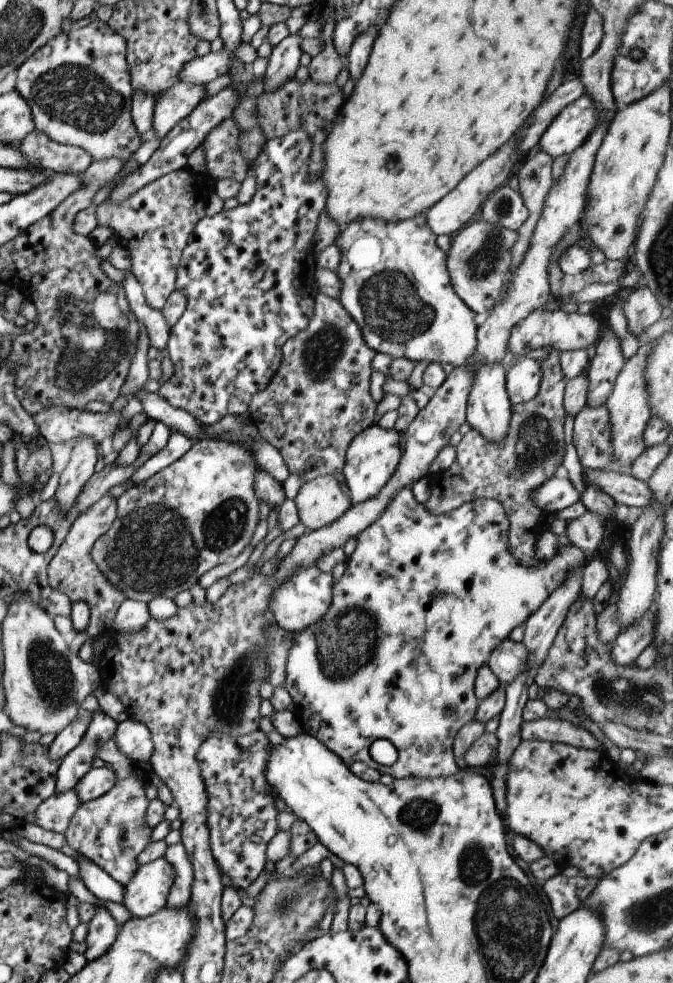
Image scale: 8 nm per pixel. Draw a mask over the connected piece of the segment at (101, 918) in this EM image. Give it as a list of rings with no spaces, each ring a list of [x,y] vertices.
[[[96,907],[94,918],[90,920],[87,927],[86,951],[83,953],[83,957],[86,958],[87,962],[92,962],[110,950],[120,926],[114,921],[108,909]]]

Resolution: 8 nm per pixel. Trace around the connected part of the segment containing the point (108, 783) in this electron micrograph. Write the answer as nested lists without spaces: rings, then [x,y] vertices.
[[[106,765],[100,768],[91,768],[76,784],[74,792],[80,798],[80,804],[86,804],[104,796],[110,788],[116,784],[116,776],[119,773]]]

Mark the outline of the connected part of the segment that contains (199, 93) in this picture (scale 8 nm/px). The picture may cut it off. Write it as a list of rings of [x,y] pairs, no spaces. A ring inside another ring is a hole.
[[[178,81],[155,100],[153,129],[162,140],[181,120],[192,114],[206,96],[206,86]]]

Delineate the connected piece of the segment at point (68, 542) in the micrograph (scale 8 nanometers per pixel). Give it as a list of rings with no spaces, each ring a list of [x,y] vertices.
[[[109,495],[100,498],[94,506],[90,506],[74,520],[72,528],[47,568],[48,584],[54,590],[66,594],[71,603],[86,602],[90,607],[90,620],[86,632],[94,639],[103,637],[104,632],[113,627],[116,613],[122,602],[126,600],[126,596],[106,580],[92,558],[92,548],[96,540],[108,532],[116,517],[116,500]]]

